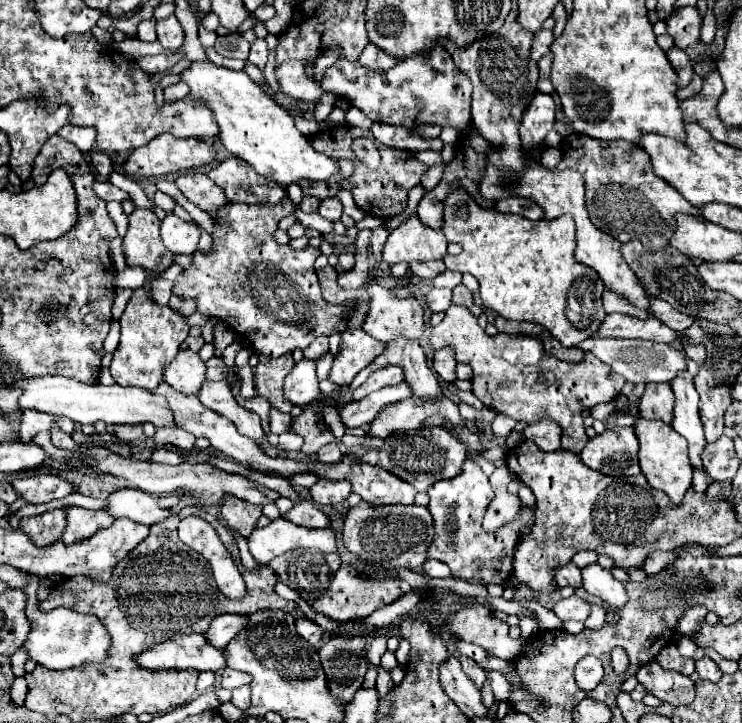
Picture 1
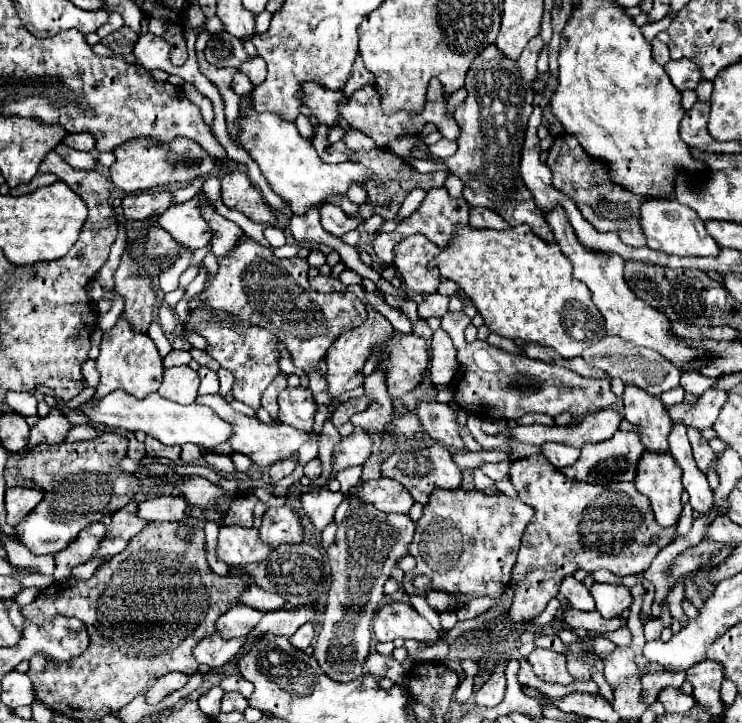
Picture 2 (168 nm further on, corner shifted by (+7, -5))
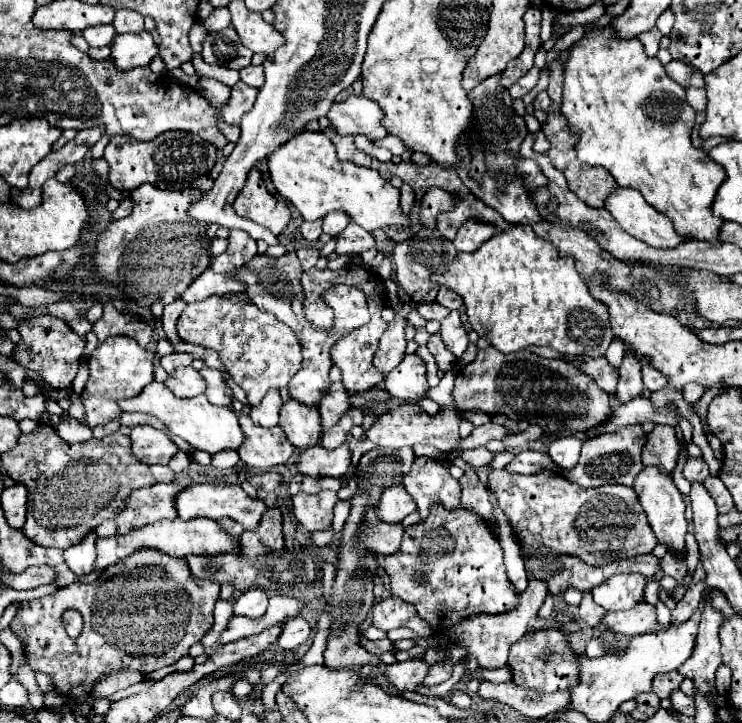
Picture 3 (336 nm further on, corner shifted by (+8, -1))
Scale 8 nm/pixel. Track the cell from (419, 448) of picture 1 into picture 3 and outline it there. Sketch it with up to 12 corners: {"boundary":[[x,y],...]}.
{"boundary":[[430,457],[414,461],[404,485],[420,519],[432,505],[460,507],[460,483]]}

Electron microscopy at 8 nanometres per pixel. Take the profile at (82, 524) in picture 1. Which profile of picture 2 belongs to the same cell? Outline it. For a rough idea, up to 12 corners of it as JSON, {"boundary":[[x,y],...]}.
{"boundary":[[91,523],[55,555],[55,579],[89,561],[107,527]]}

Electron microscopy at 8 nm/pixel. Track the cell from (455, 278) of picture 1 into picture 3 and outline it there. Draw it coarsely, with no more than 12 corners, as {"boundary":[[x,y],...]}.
{"boundary":[[440,287],[436,301],[454,311],[462,299],[446,287]]}

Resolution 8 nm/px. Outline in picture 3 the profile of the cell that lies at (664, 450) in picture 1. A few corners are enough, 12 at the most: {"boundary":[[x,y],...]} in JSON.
{"boundary":[[644,467],[632,487],[660,543],[684,551],[684,499],[672,477]]}

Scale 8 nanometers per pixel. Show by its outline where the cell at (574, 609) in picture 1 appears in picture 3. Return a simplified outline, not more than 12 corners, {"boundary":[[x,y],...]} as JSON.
{"boundary":[[638,603],[608,613],[604,623],[618,635],[636,637],[658,629],[656,609]]}

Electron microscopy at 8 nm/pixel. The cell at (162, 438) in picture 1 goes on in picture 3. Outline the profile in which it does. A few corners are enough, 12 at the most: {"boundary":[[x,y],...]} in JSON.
{"boundary":[[134,427],[134,457],[146,465],[168,465],[178,451],[166,433]]}

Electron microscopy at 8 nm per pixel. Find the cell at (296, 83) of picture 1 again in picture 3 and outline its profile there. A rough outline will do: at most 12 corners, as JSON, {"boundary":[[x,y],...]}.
{"boundary":[[364,95],[334,103],[328,119],[340,135],[380,141],[380,107]]}

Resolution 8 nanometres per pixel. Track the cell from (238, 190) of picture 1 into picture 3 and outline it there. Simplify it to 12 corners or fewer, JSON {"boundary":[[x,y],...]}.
{"boundary":[[258,169],[234,201],[236,215],[276,237],[290,221],[288,203],[276,199]]}

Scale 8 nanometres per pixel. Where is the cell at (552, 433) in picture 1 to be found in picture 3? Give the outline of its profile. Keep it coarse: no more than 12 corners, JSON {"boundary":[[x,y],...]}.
{"boundary":[[574,435],[550,443],[550,457],[562,469],[578,463],[582,439]]}

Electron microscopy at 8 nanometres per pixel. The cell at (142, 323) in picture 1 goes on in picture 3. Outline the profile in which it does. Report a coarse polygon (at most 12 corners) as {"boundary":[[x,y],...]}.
{"boundary":[[112,337],[92,353],[82,393],[90,427],[154,379],[152,351]]}

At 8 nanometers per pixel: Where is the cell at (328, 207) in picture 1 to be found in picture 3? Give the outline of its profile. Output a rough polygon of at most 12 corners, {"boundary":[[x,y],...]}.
{"boundary":[[342,211],[324,217],[324,233],[336,237],[350,223]]}

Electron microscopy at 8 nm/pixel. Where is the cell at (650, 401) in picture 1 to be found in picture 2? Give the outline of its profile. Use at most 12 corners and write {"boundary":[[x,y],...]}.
{"boundary":[[625,385],[625,419],[649,451],[669,451],[671,419],[659,397]]}

